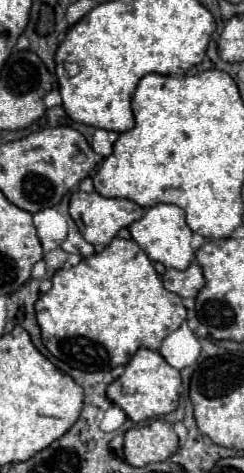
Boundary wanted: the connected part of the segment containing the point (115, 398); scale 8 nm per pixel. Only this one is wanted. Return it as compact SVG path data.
M139 348L137 354L127 364L123 376L109 384L107 396L133 422L143 422L143 420L149 420L149 418L155 418L155 416L165 416L165 414L173 412L177 408L177 402L179 402L179 386L181 386L179 370L169 366L159 352Z

